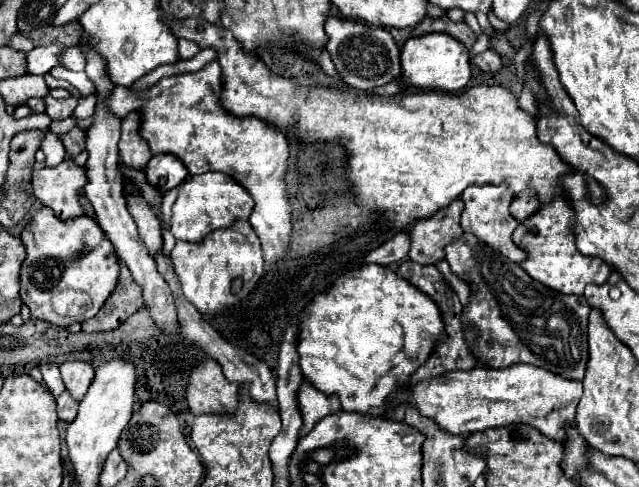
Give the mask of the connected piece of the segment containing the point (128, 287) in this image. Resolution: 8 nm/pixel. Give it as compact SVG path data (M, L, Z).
M120 262L120 278L116 290L108 296L106 304L100 308L100 312L82 322L84 332L96 332L96 330L114 330L118 328L126 318L130 318L134 312L138 312L144 306L142 300L142 288L132 280L130 270Z

